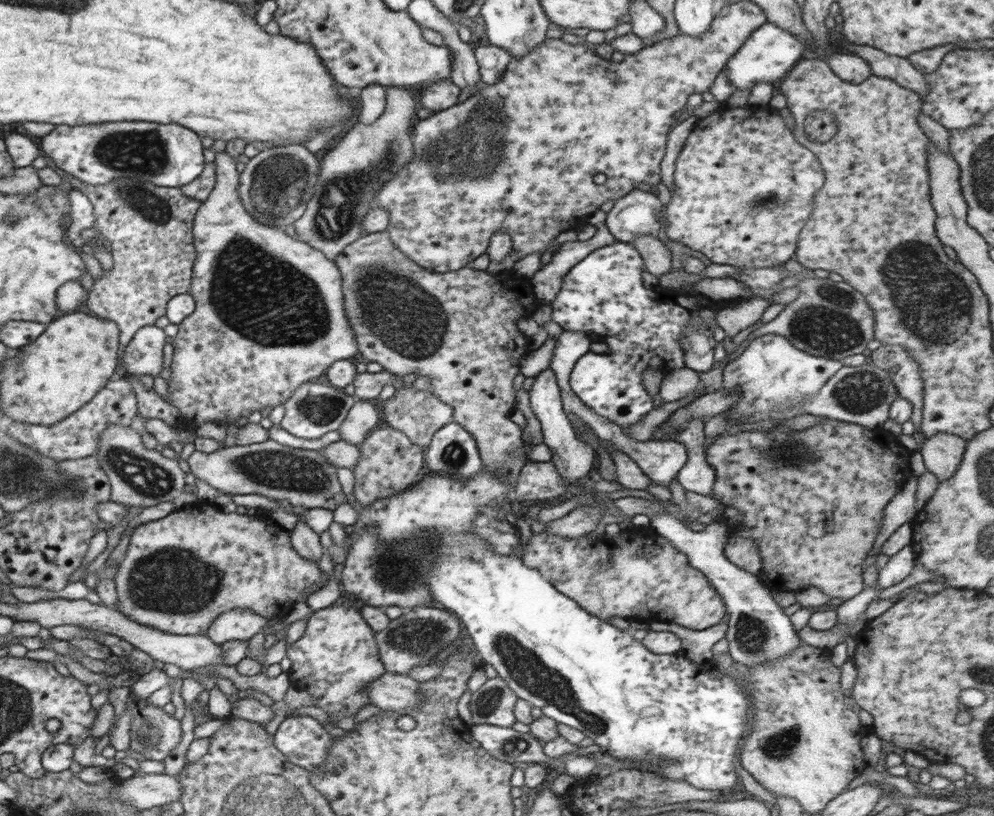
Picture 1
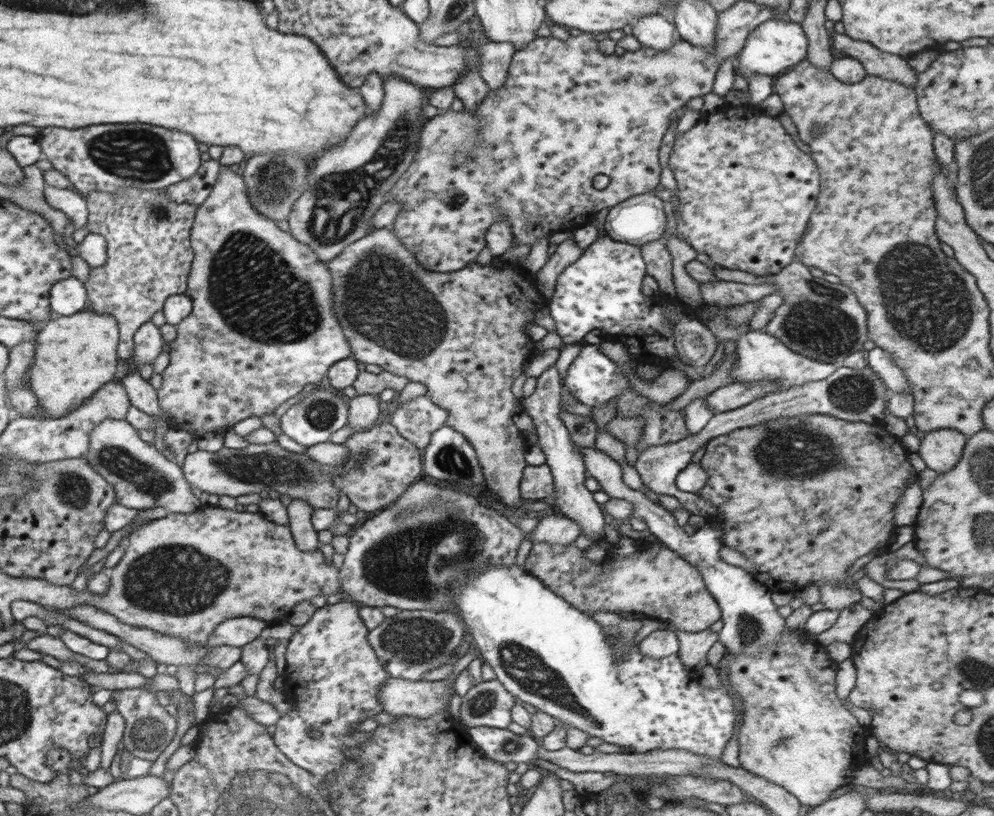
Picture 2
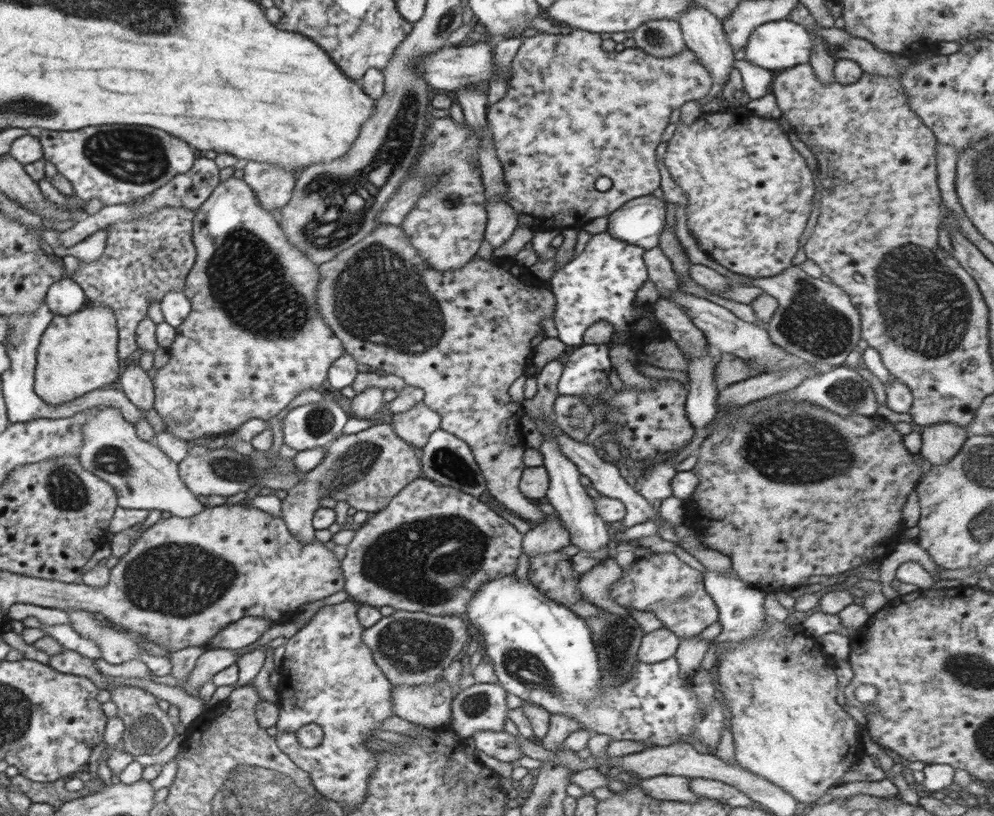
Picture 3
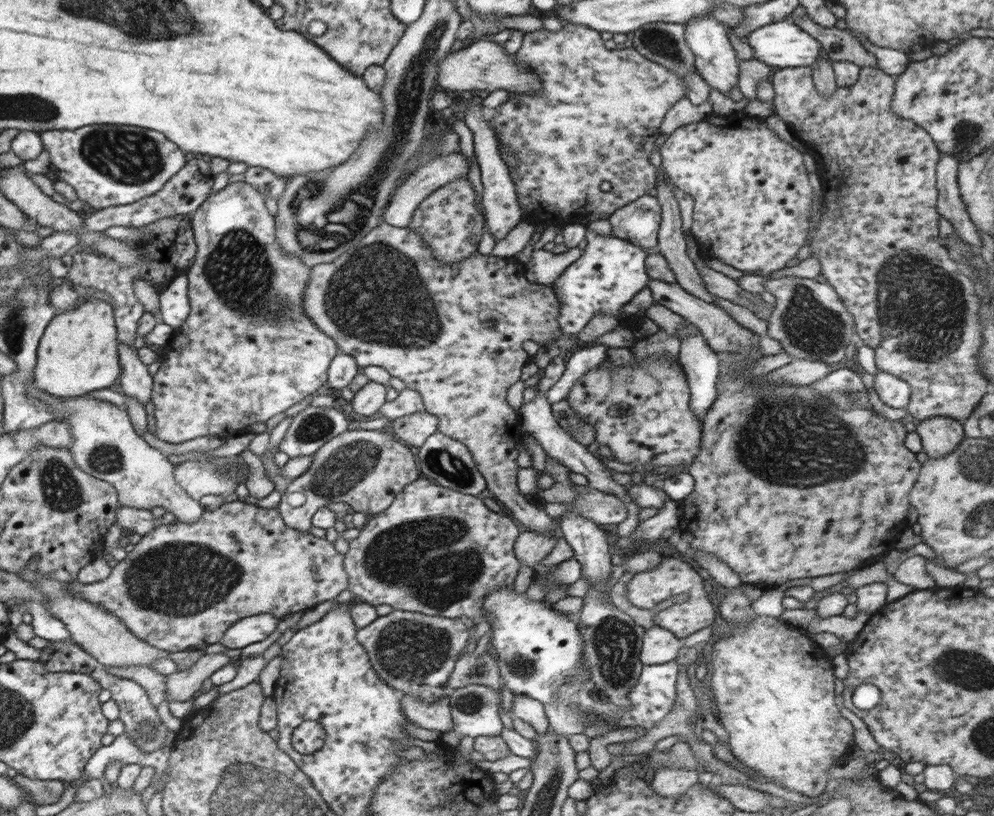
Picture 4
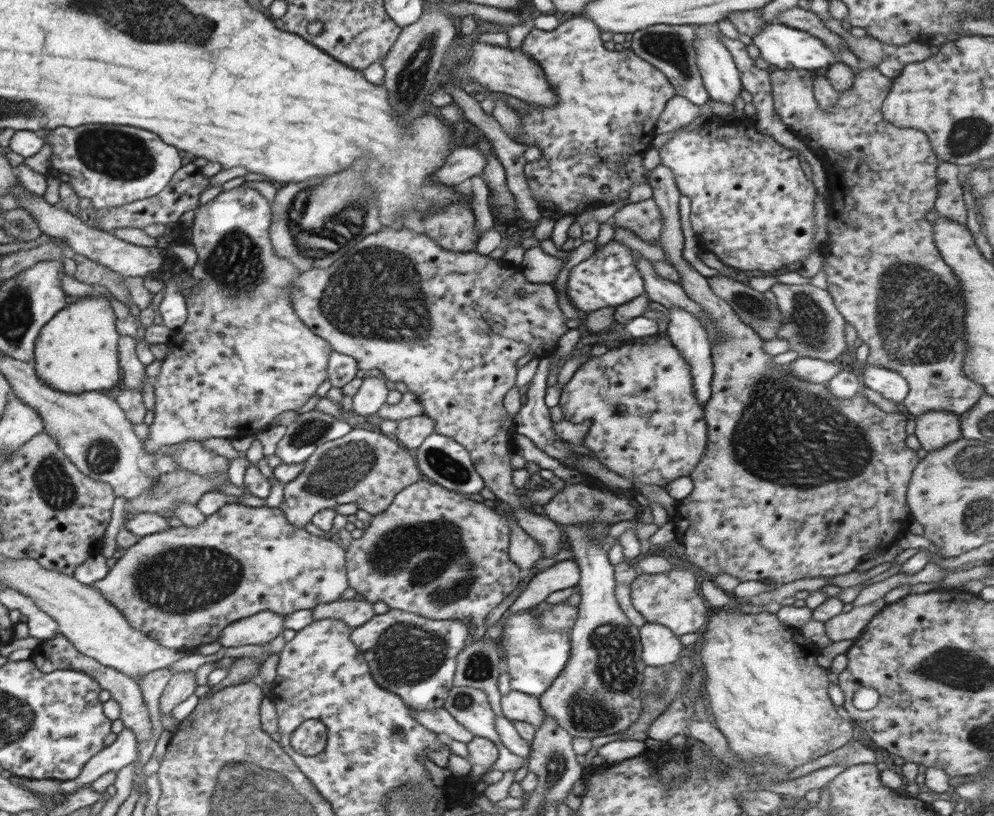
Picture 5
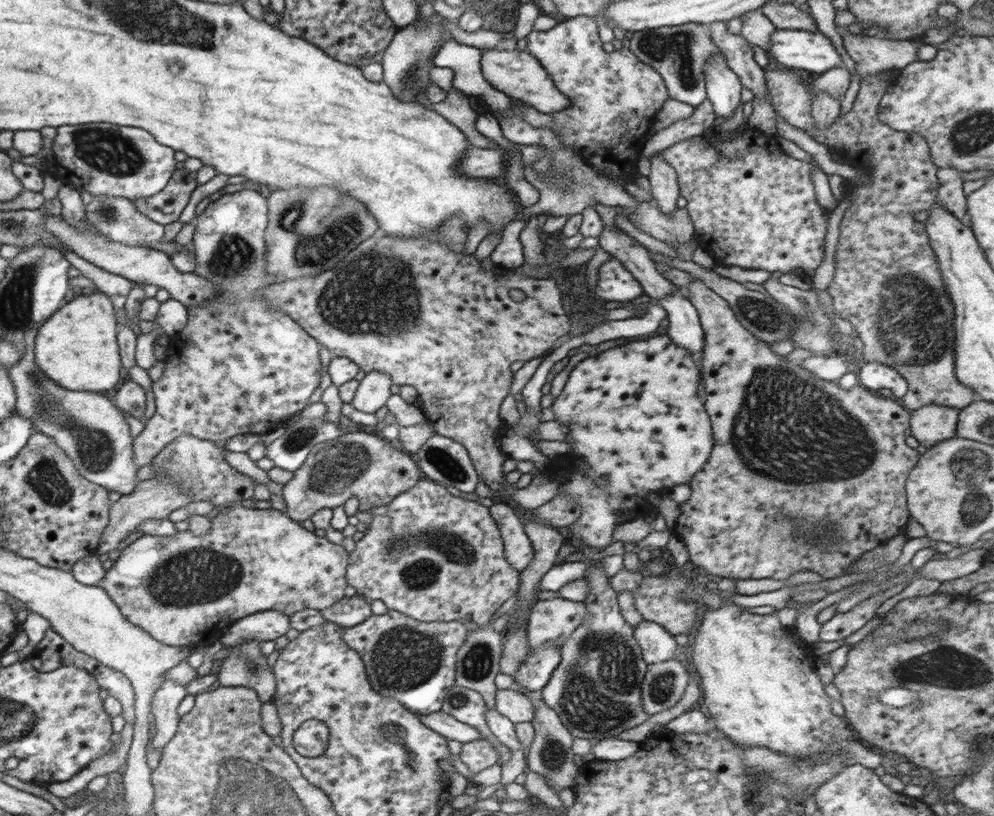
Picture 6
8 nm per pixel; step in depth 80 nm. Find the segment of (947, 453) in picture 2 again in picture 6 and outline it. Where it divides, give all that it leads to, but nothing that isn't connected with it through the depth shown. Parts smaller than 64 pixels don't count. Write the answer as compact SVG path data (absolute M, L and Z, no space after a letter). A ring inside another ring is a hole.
M922 406L910 412L911 435L920 445L931 447L937 442L957 436L957 422L960 410L948 406Z

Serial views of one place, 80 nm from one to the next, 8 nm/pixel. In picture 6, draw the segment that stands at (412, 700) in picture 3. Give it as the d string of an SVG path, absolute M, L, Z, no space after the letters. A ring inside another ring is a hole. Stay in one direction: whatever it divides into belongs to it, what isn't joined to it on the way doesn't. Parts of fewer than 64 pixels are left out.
M438 711L432 714L420 715L419 719L434 732L444 738L458 740L463 745L474 740L482 740L485 736L475 727L456 720L450 714Z

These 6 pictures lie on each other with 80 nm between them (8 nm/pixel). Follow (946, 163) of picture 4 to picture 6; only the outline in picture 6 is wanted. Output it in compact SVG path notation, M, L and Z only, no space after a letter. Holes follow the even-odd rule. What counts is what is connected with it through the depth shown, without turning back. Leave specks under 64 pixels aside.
M937 168L939 180L936 203L944 210L950 211L960 220L966 217L968 206L967 198L962 188L962 179L954 168Z

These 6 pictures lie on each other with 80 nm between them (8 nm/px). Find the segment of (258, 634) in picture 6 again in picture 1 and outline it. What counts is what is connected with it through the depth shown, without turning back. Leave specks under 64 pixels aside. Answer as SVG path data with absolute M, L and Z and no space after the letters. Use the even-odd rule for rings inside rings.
M234 609L220 616L206 631L207 638L222 646L229 641L248 641L266 627L267 619L250 609Z

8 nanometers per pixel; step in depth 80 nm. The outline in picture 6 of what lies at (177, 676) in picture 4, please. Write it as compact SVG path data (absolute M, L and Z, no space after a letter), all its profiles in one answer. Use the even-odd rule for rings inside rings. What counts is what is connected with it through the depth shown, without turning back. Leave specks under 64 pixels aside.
M164 681L153 696L152 713L156 731L151 743L154 749L163 750L175 735L181 719L176 710L187 695L187 685Z

